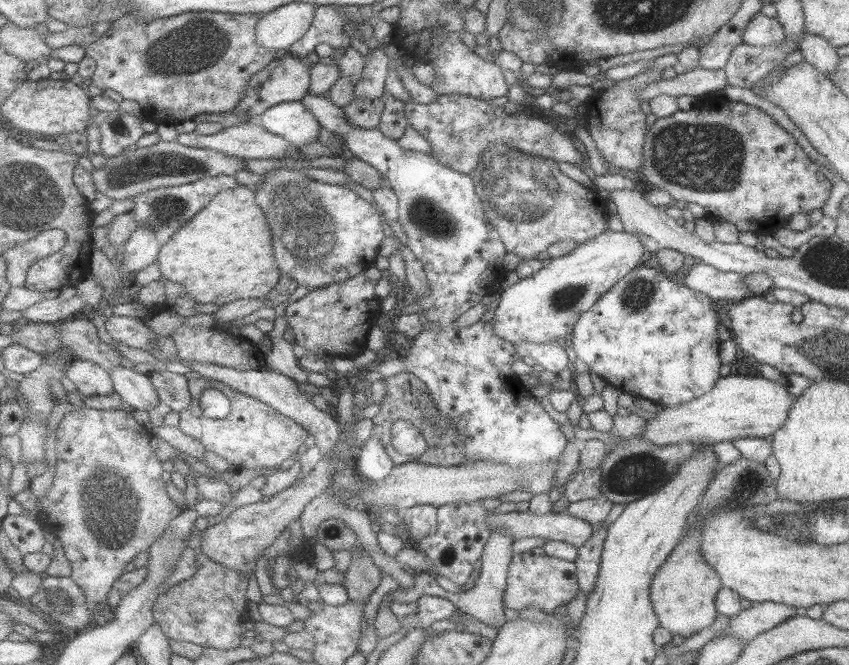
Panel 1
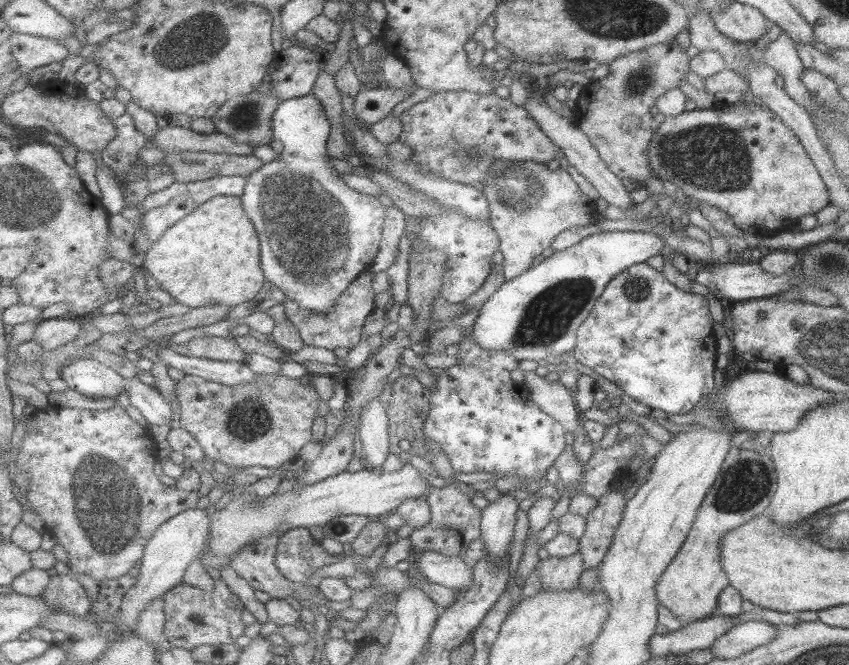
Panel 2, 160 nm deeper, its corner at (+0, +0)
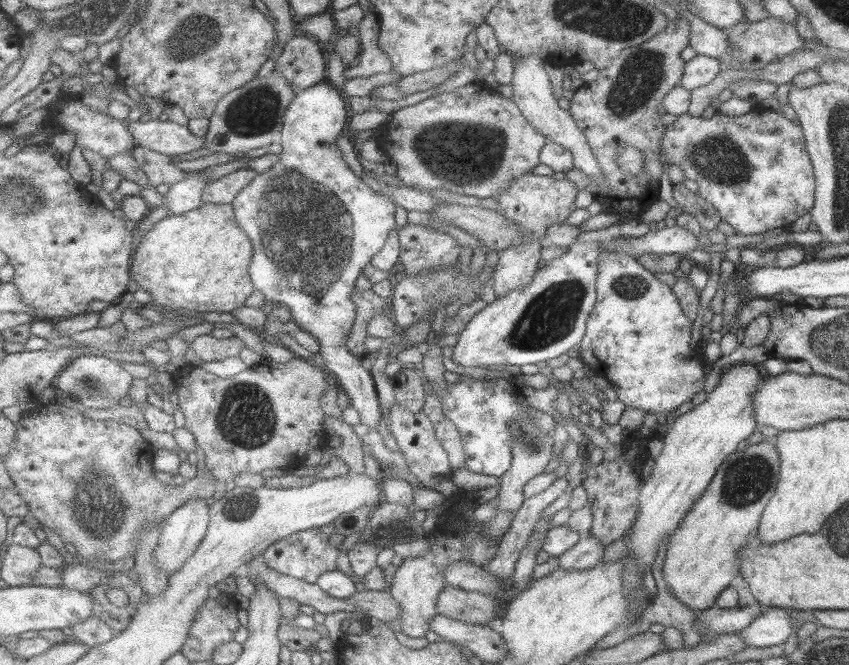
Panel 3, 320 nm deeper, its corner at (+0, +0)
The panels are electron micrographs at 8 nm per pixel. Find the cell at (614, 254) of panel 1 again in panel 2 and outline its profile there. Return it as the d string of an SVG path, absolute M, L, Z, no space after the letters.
M603 232L587 236L577 244L554 251L525 273L504 282L479 308L479 316L468 330L474 341L485 350L506 350L515 360L547 361L550 356L565 356L574 348L579 325L593 308L604 286L628 266L645 263L663 248L664 240L653 232Z

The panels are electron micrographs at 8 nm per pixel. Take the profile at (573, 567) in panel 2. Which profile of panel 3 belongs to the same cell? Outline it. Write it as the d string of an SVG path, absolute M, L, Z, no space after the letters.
M591 532L579 536L578 541L557 559L557 568L565 572L591 570L603 557L604 547Z

